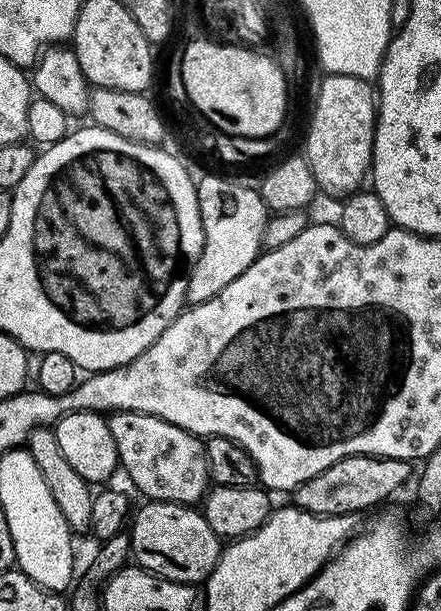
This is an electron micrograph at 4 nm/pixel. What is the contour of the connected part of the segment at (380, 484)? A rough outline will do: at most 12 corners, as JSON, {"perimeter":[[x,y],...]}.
{"perimeter":[[350,455],[293,492],[314,515],[355,515],[407,483],[406,459]]}

